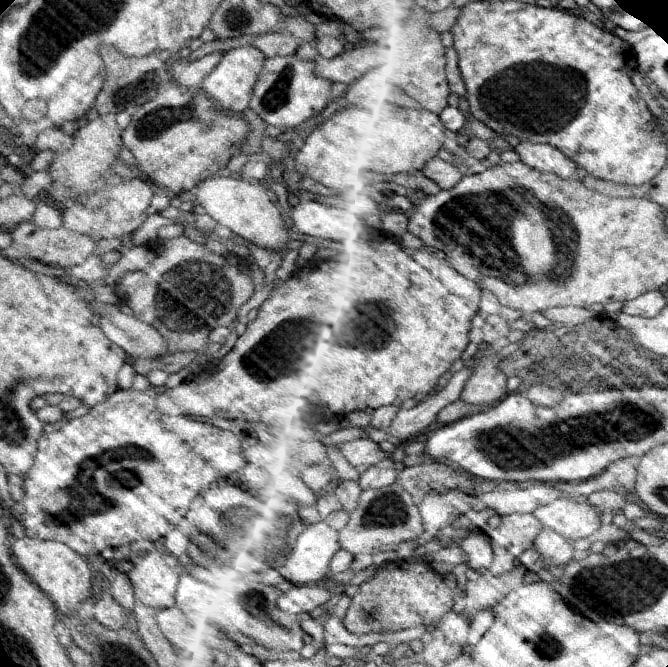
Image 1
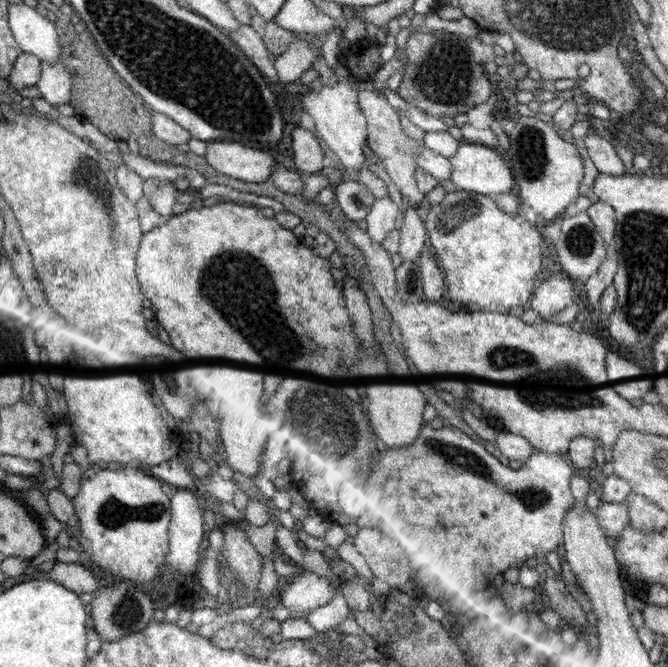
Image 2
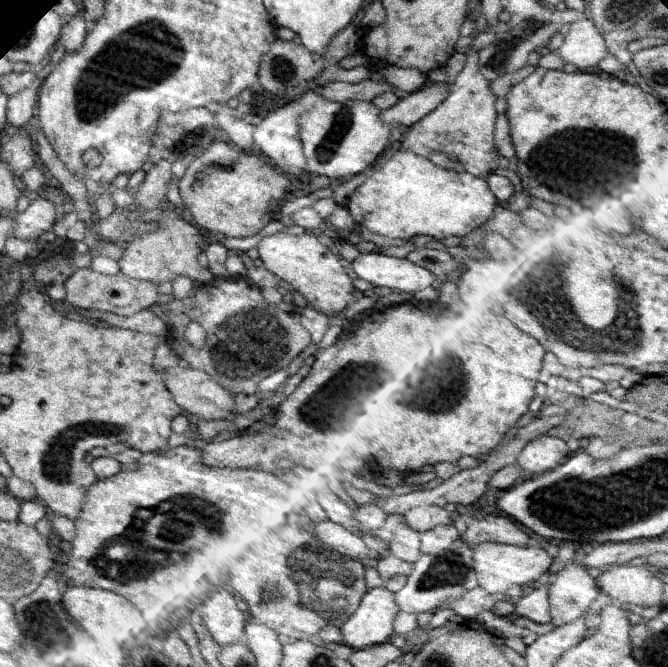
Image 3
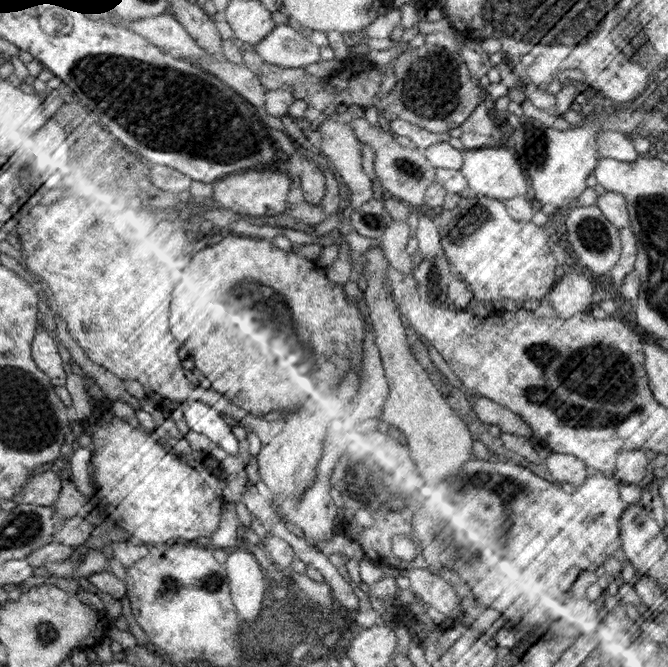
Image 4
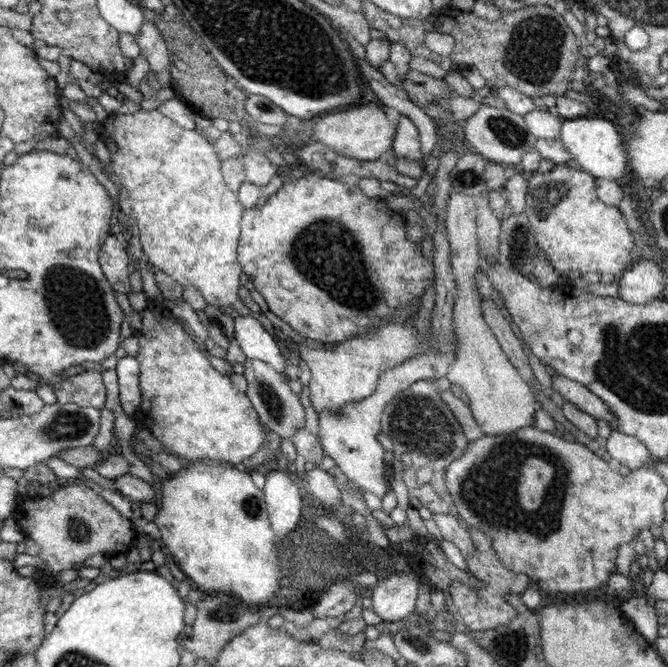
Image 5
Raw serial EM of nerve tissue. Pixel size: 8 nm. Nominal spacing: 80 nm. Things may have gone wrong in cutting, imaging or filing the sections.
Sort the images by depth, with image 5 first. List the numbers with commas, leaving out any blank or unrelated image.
5, 4, 2, 3, 1

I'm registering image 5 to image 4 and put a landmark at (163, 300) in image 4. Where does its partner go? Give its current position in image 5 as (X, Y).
(233, 220)

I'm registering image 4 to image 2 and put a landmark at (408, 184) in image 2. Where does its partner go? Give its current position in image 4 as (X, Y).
(417, 199)

